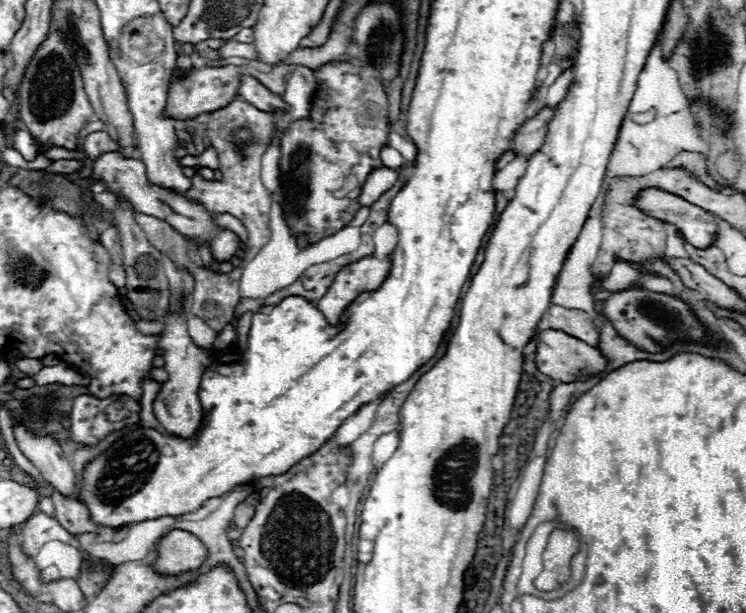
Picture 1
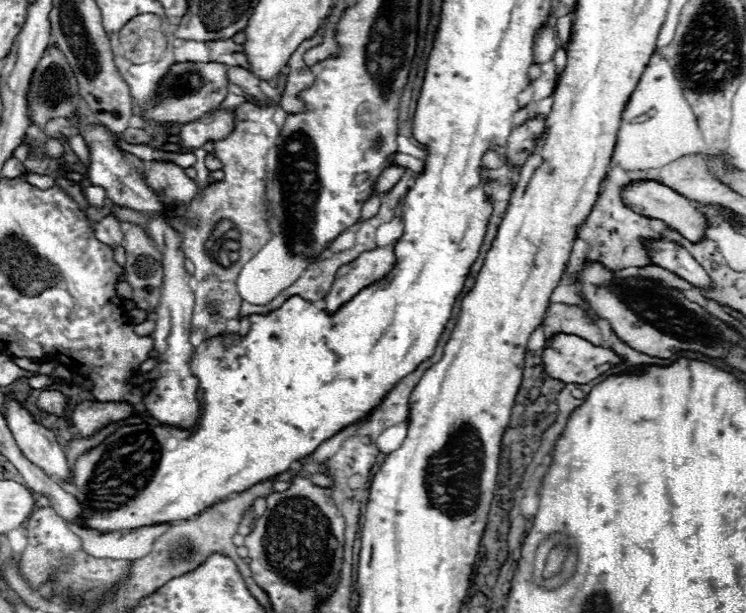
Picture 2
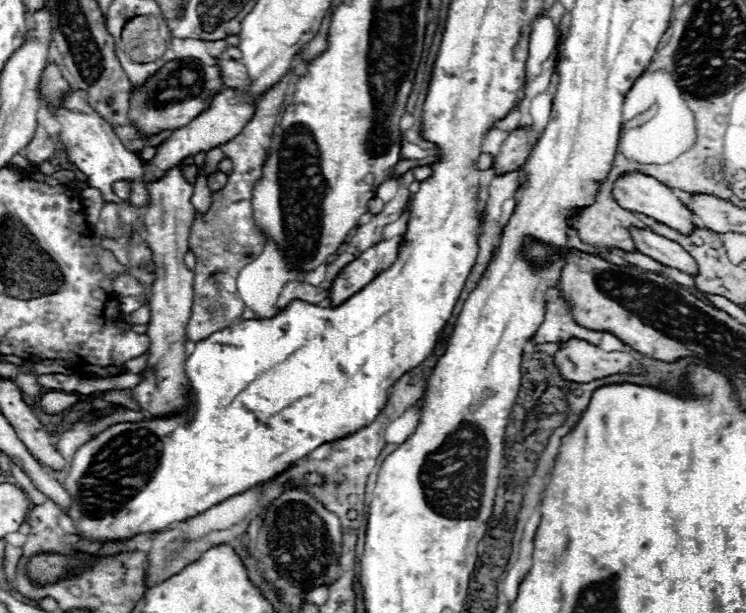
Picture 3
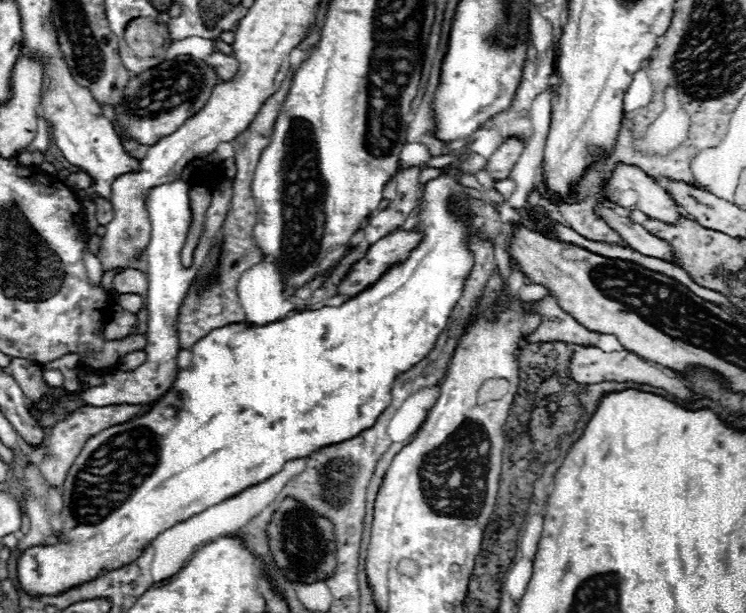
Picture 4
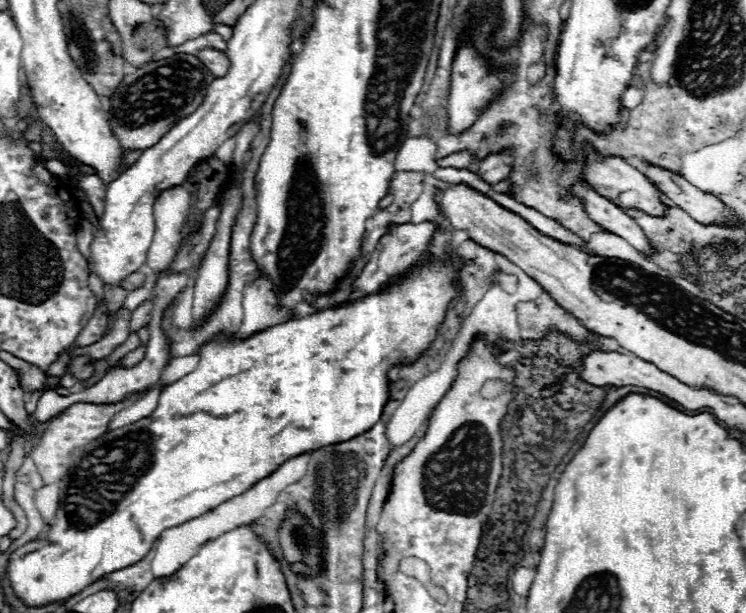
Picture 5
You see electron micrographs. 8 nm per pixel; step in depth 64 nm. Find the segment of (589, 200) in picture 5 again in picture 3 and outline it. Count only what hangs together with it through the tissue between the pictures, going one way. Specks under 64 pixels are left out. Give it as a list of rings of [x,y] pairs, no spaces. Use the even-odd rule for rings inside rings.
[[[638,228],[632,230],[632,240],[642,254],[650,256],[652,260],[660,262],[662,266],[676,268],[690,276],[698,274],[698,266],[696,266],[694,258],[680,244],[676,244],[664,236],[658,236],[650,230],[638,230]]]

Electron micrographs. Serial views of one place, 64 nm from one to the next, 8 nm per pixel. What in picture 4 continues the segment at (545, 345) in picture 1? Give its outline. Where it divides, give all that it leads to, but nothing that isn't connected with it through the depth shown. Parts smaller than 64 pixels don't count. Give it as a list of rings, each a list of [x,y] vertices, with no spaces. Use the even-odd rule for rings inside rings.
[[[578,346],[570,358],[570,376],[572,380],[576,380],[578,384],[596,384],[596,382],[606,382],[606,380],[634,380],[634,382],[642,382],[642,384],[652,384],[656,388],[664,388],[666,392],[670,392],[672,396],[684,400],[684,402],[692,402],[698,400],[700,396],[694,396],[678,378],[670,378],[666,374],[662,374],[660,370],[656,370],[654,366],[650,366],[650,362],[646,362],[644,358],[638,358],[634,352],[622,350],[622,352],[602,352],[596,346]]]

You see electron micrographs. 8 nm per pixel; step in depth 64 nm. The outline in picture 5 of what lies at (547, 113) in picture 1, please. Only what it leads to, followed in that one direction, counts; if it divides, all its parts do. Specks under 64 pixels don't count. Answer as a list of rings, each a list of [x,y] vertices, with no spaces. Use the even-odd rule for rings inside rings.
[[[502,150],[498,154],[490,154],[488,158],[484,158],[476,174],[488,184],[498,184],[510,174],[512,164],[514,164],[514,150]]]

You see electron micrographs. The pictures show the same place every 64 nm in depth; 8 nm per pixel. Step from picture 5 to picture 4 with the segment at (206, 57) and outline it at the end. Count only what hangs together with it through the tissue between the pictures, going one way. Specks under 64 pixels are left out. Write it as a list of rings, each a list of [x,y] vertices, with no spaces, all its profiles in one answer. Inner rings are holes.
[[[214,52],[214,54],[210,54],[208,64],[216,70],[218,78],[224,80],[224,82],[232,80],[234,74],[238,72],[238,60],[232,58],[232,56],[226,56],[226,54],[222,54],[222,52]]]

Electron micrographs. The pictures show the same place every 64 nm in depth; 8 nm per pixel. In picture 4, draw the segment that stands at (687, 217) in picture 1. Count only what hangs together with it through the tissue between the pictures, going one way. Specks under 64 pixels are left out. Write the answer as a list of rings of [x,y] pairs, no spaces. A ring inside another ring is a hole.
[[[620,164],[606,186],[606,194],[612,204],[626,210],[640,210],[660,222],[676,224],[684,214],[674,198],[670,198],[670,194],[658,186],[652,176],[636,166]]]

